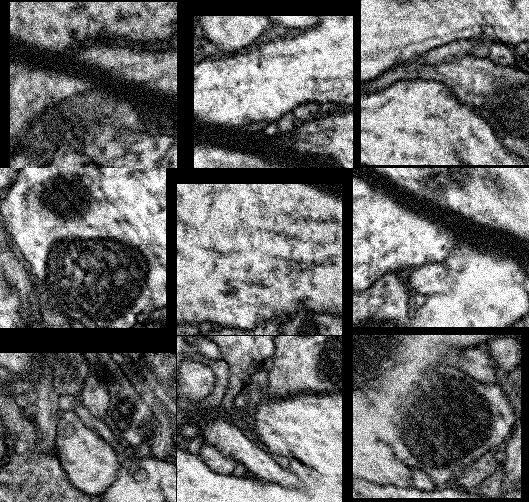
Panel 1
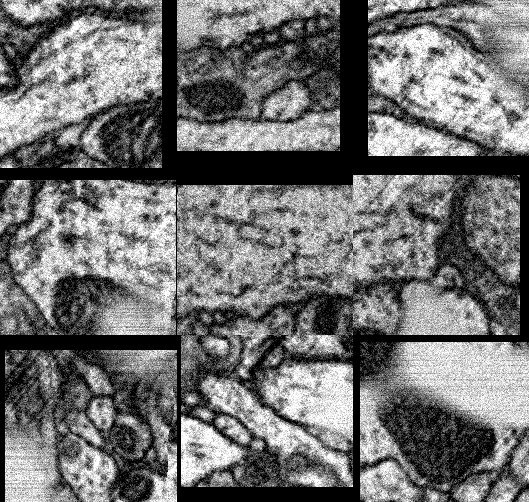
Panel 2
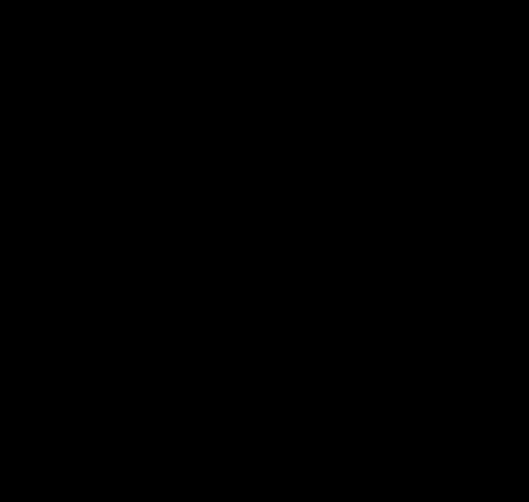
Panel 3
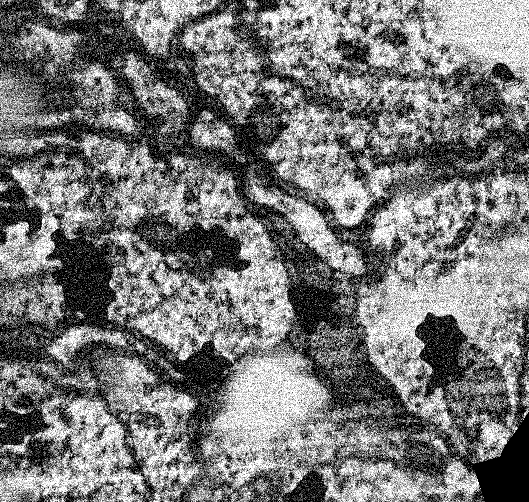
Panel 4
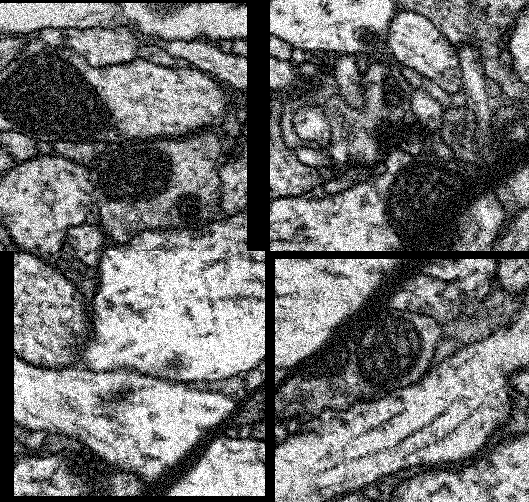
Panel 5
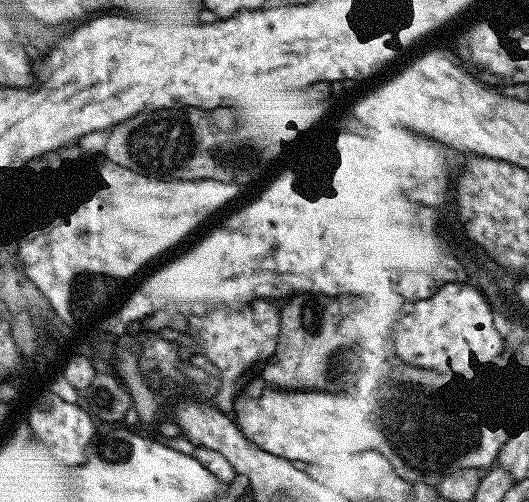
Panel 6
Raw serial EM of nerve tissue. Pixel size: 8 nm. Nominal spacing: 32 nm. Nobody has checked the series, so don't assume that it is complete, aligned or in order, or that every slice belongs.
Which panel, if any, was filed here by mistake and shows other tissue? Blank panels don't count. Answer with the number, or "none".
4

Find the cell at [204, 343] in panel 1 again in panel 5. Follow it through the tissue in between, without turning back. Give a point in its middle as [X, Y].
[314, 158]

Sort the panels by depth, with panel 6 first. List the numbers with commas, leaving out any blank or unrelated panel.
6, 2, 5, 1

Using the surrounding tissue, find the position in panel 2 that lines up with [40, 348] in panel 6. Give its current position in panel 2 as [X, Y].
[30, 354]

